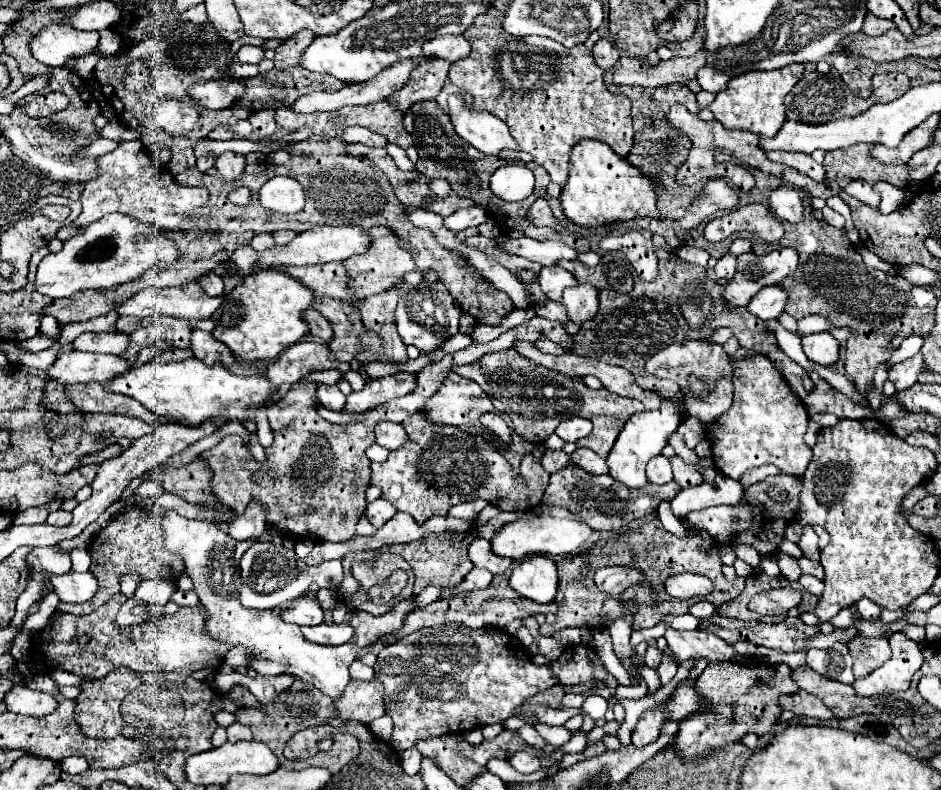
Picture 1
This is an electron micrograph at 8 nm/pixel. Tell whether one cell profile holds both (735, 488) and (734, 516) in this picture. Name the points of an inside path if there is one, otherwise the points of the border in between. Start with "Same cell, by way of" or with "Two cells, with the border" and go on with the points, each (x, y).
Two cells, with the border (681, 520), (686, 515), (688, 515), (688, 513), (693, 513), (694, 511), (707, 509), (713, 506), (739, 504)

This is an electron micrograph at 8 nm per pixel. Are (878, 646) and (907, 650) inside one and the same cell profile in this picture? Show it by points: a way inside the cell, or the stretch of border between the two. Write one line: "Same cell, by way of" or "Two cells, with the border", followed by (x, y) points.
Two cells, with the border (855, 679), (869, 677), (870, 673), (882, 667), (886, 661), (892, 658), (888, 639)

